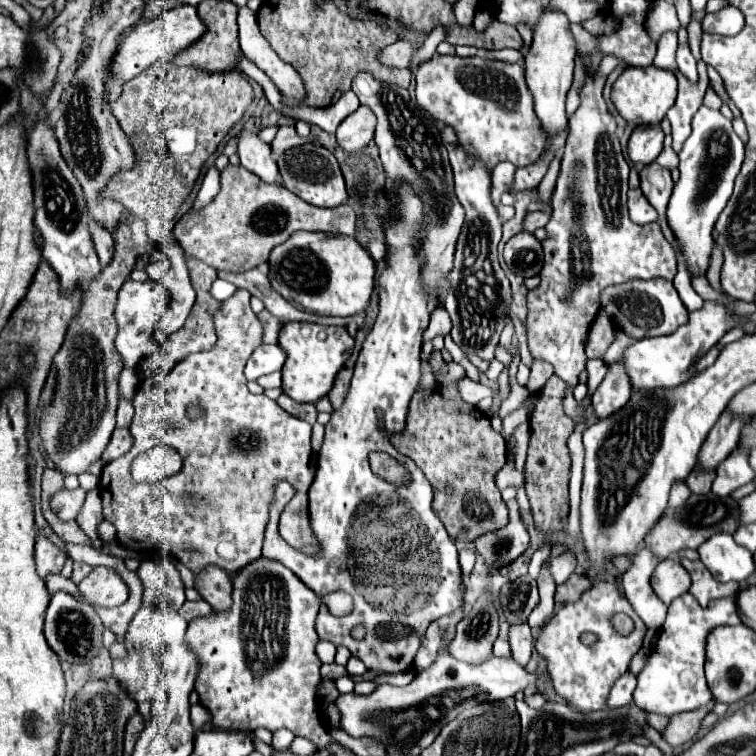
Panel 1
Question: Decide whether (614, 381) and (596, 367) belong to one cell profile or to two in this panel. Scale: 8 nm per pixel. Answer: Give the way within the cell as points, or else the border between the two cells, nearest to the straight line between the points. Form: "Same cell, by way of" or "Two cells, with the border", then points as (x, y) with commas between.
Two cells, with the border (590, 393), (593, 393), (597, 389), (597, 386), (604, 380), (604, 377), (607, 373), (607, 364)

